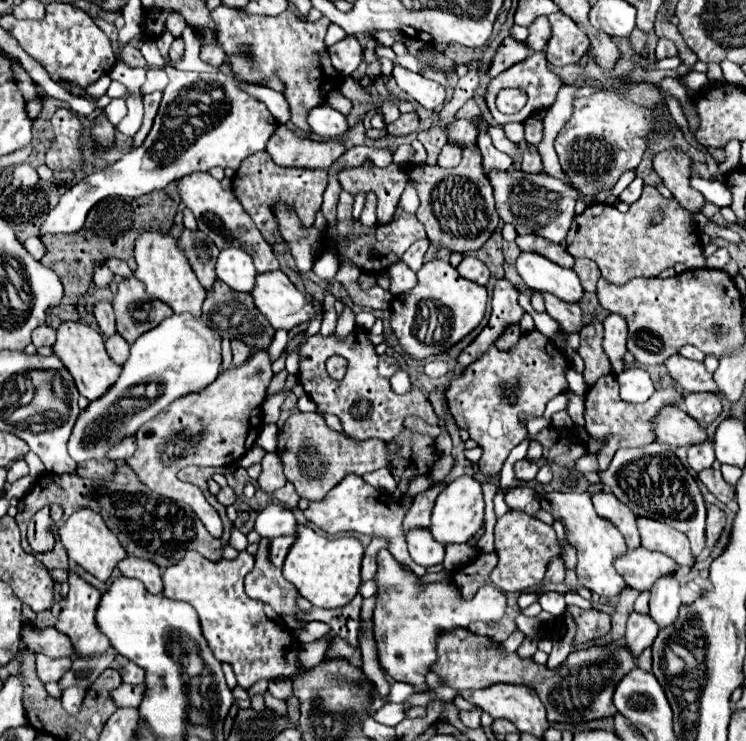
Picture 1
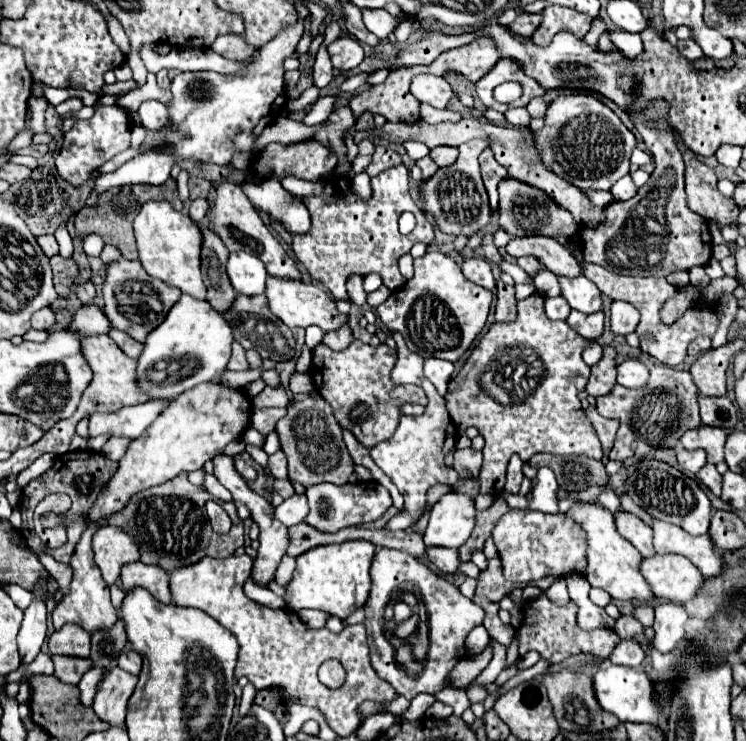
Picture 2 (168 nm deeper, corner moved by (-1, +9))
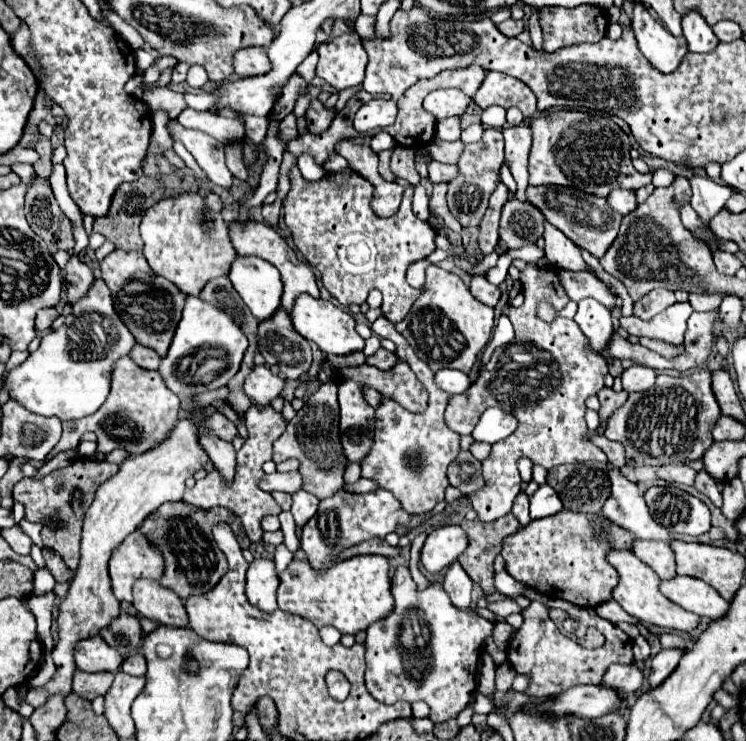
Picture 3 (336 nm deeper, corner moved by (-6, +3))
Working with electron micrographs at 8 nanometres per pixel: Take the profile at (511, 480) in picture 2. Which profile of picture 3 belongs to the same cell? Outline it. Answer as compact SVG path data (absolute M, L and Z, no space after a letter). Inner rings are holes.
M520 492L518 496L516 496L516 500L514 500L514 508L512 508L512 514L518 518L518 522L522 524L522 526L528 526L532 520L530 520L530 516L528 516L528 496L524 494L524 492Z

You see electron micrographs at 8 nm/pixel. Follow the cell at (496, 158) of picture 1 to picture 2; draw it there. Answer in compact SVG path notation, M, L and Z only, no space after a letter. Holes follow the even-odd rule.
M485 148L481 152L479 162L481 162L483 182L485 182L485 188L487 188L487 194L489 194L489 204L491 204L491 210L495 212L497 210L497 202L499 202L497 184L499 184L499 180L503 180L507 176L507 170L499 162L495 162L491 148Z

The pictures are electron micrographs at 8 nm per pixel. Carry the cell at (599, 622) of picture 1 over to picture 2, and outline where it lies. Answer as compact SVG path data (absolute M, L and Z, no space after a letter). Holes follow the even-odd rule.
M541 594L525 606L523 614L525 614L525 618L523 618L523 624L519 628L519 632L521 632L519 654L521 656L529 650L537 650L551 664L561 662L567 656L577 654L577 652L593 652L601 658L607 658L619 642L619 636L611 628L597 628L597 630L591 630L591 632L581 630L577 626L577 618L575 618L577 616L577 604L575 602L569 602L565 606L555 606L545 594Z

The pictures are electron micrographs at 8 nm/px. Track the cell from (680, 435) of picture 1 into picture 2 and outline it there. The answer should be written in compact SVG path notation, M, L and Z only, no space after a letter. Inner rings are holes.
M701 424L699 430L687 430L681 436L681 444L687 450L703 448L707 452L709 462L711 464L719 464L723 460L723 444L725 444L725 438L727 438L727 432L723 428Z

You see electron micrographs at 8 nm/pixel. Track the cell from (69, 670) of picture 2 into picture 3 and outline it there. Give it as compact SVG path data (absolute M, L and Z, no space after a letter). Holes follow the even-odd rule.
M82 670L74 672L74 682L72 682L72 692L86 700L94 700L94 696L104 696L114 680L112 672L98 672L98 674L88 674Z

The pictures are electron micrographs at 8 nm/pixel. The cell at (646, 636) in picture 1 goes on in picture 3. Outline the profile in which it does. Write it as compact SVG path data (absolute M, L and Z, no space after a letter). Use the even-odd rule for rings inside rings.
M612 664L606 670L606 676L602 676L602 686L620 692L618 696L628 698L632 692L636 692L642 686L642 672L636 668L636 664Z

